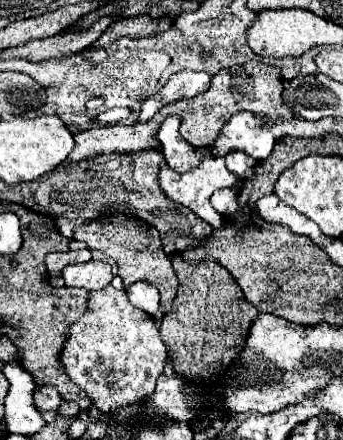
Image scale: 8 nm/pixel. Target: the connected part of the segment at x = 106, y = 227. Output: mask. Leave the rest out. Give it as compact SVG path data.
M110 214L110 216L100 216L86 226L80 226L80 230L78 230L78 234L74 234L74 238L86 242L90 250L100 250L108 258L116 260L118 276L122 276L124 286L130 286L138 280L154 284L162 296L160 306L166 312L172 310L174 296L178 294L178 278L174 274L168 254L162 250L160 234L156 228L148 226L146 222L142 222L138 218L126 218L124 214Z

